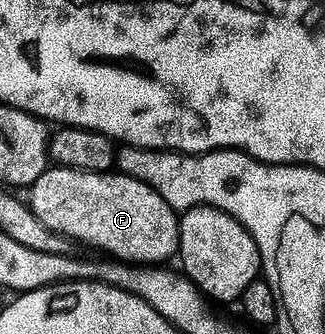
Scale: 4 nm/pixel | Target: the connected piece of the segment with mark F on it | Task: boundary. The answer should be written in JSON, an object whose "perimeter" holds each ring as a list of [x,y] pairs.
{"perimeter":[[[68,166],[48,168],[29,191],[28,205],[49,230],[69,238],[71,243],[83,242],[94,250],[103,250],[106,253],[103,255],[121,263],[141,264],[143,267],[168,263],[166,261],[180,250],[182,231],[179,215],[159,196],[151,183],[149,186],[138,178],[118,173],[93,174],[88,170],[70,170]]]}

